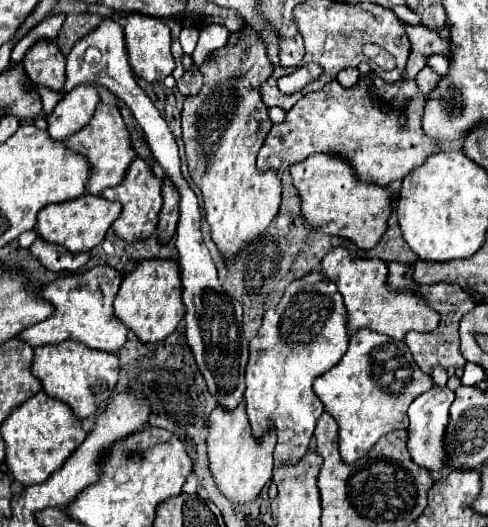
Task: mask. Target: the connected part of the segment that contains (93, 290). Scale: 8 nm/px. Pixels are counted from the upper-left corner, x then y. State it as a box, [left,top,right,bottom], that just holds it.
[19,265,129,353]

